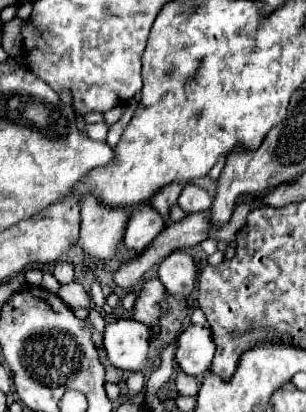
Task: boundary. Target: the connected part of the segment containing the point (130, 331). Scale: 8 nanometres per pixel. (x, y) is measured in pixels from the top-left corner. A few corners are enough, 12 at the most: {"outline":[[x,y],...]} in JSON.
{"outline":[[134,320],[104,330],[112,366],[140,372],[148,364],[150,330]]}

